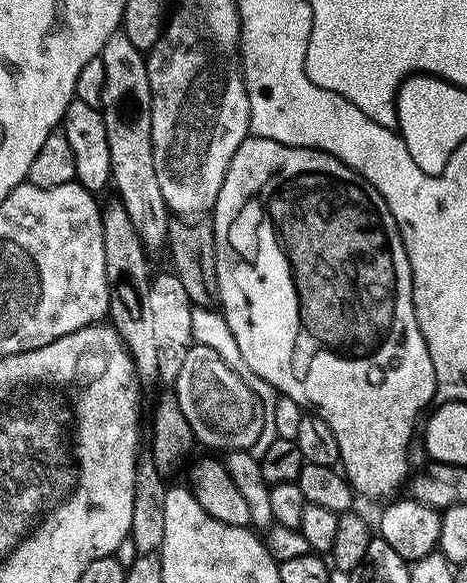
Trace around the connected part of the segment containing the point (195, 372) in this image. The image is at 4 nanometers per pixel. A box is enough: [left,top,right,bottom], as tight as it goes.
[171,343,267,453]

